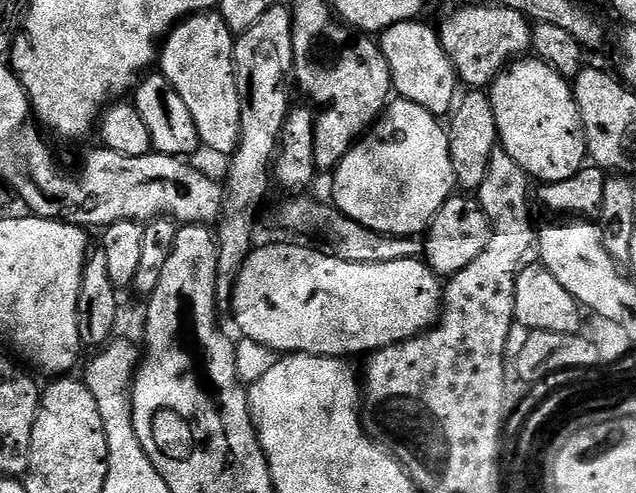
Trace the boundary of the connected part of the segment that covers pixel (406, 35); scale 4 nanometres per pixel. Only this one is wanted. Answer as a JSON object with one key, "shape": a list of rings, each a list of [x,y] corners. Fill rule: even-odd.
{"shape":[[[422,21],[399,22],[381,30],[378,34],[380,51],[386,56],[386,64],[390,64],[393,91],[400,98],[418,104],[418,108],[426,108],[426,112],[444,116],[453,109],[458,98],[456,69],[442,48],[439,33]]]}

